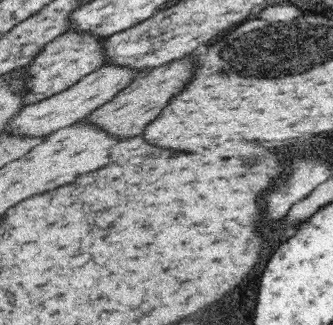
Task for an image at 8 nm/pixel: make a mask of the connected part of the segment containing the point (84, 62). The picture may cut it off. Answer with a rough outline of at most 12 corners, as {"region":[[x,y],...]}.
{"region":[[64,32],[20,72],[38,103],[104,66],[100,37]]}

